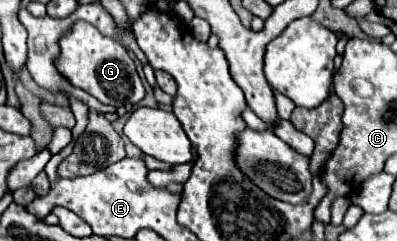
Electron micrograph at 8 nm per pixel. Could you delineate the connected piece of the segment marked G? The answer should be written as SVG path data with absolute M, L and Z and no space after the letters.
M78 22L62 40L60 40L60 58L56 60L56 66L60 74L70 78L70 82L86 92L90 92L94 98L98 98L104 104L122 106L122 104L138 104L146 90L142 86L142 80L136 72L136 66L132 58L128 56L126 48L112 38L102 36L92 24Z

